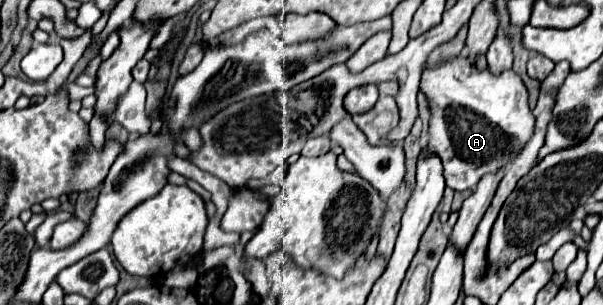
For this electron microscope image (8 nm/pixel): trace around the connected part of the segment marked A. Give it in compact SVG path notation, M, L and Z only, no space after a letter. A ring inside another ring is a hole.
M463 55L451 57L449 61L441 61L437 67L427 67L427 65L423 67L421 91L427 95L427 103L431 111L429 141L425 151L441 159L445 183L453 191L473 189L483 175L493 173L503 165L509 165L515 157L513 153L523 149L525 141L529 139L529 133L533 133L533 115L527 105L527 89L521 77L515 75L513 69L493 75L489 69L479 71L469 57Z

